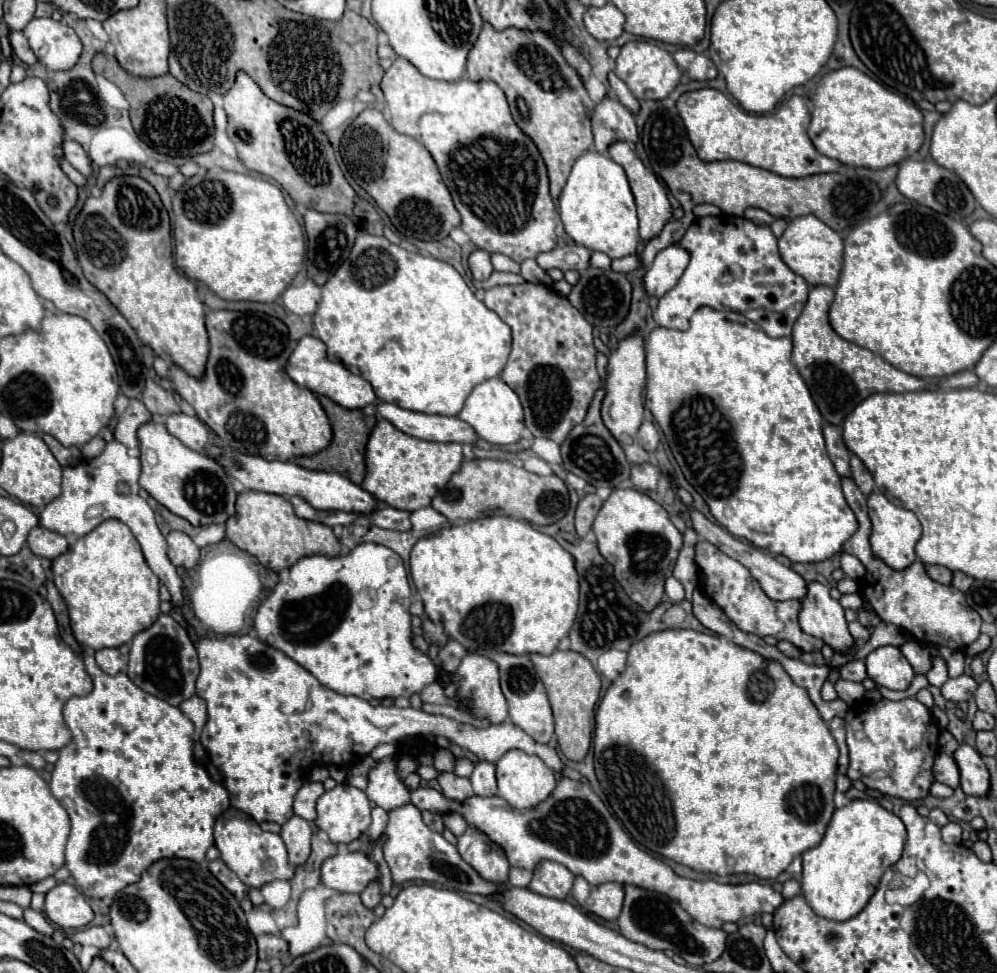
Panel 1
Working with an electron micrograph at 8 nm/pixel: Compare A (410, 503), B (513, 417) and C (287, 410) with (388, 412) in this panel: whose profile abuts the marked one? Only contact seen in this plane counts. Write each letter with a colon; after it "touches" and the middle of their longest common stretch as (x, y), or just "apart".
A: touches (415, 436)
B: touches (468, 424)
C: apart

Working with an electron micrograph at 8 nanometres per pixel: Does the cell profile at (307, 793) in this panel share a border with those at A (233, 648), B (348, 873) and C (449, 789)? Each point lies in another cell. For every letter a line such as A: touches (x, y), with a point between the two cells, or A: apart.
A: touches (294, 796)
B: apart
C: apart

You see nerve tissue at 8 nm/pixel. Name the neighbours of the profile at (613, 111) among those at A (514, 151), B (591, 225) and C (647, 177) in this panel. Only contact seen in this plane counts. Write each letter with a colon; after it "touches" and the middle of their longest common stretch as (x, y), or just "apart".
A: apart
B: touches (597, 150)
C: touches (622, 140)

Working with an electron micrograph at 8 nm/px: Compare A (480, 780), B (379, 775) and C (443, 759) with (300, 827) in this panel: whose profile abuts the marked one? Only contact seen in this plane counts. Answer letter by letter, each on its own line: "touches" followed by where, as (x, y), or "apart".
A: apart
B: apart
C: apart

